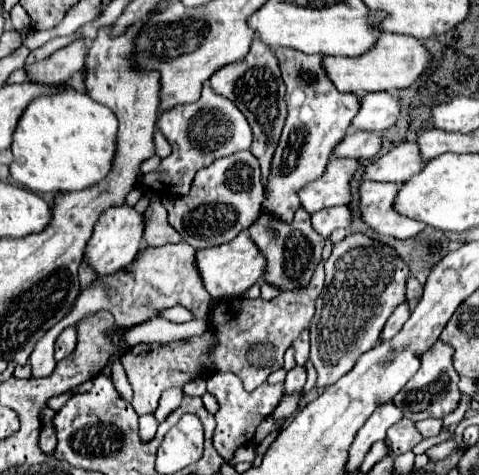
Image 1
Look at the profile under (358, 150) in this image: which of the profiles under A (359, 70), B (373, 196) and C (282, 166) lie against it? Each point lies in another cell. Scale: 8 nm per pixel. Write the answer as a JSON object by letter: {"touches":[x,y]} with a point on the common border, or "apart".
{"A":"apart","B":"apart","C":{"touches":[338,142]}}

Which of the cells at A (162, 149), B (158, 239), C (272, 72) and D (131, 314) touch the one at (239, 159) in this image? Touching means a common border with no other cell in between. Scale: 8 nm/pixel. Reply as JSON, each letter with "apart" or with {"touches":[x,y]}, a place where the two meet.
{"A":"apart","B":{"touches":[168,219]},"C":{"touches":[259,165]},"D":{"touches":[189,244]}}

